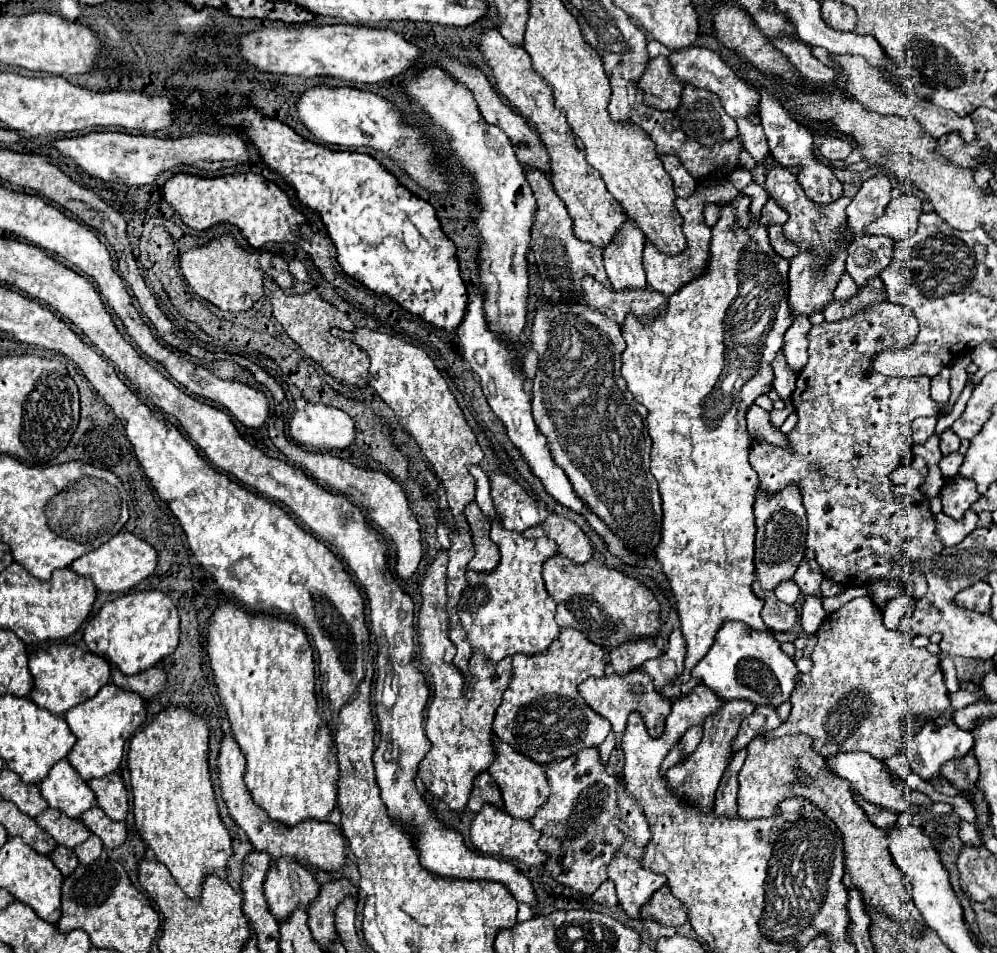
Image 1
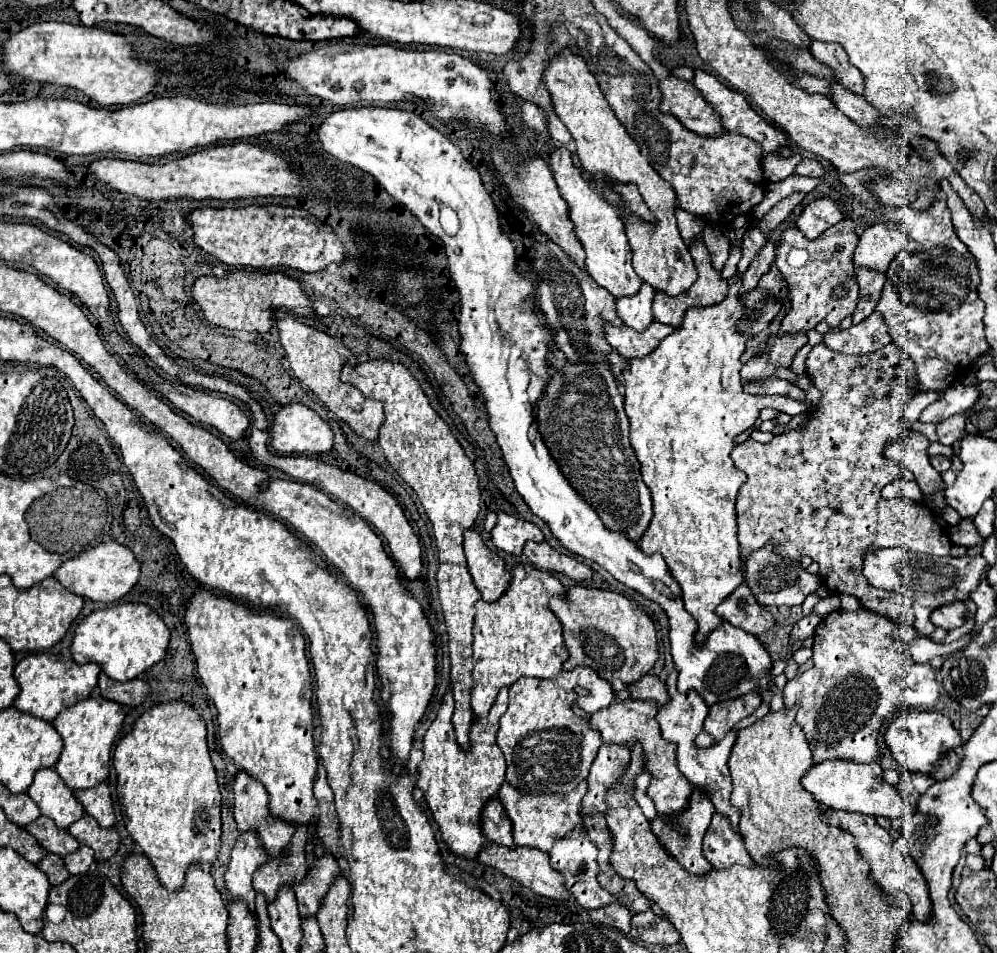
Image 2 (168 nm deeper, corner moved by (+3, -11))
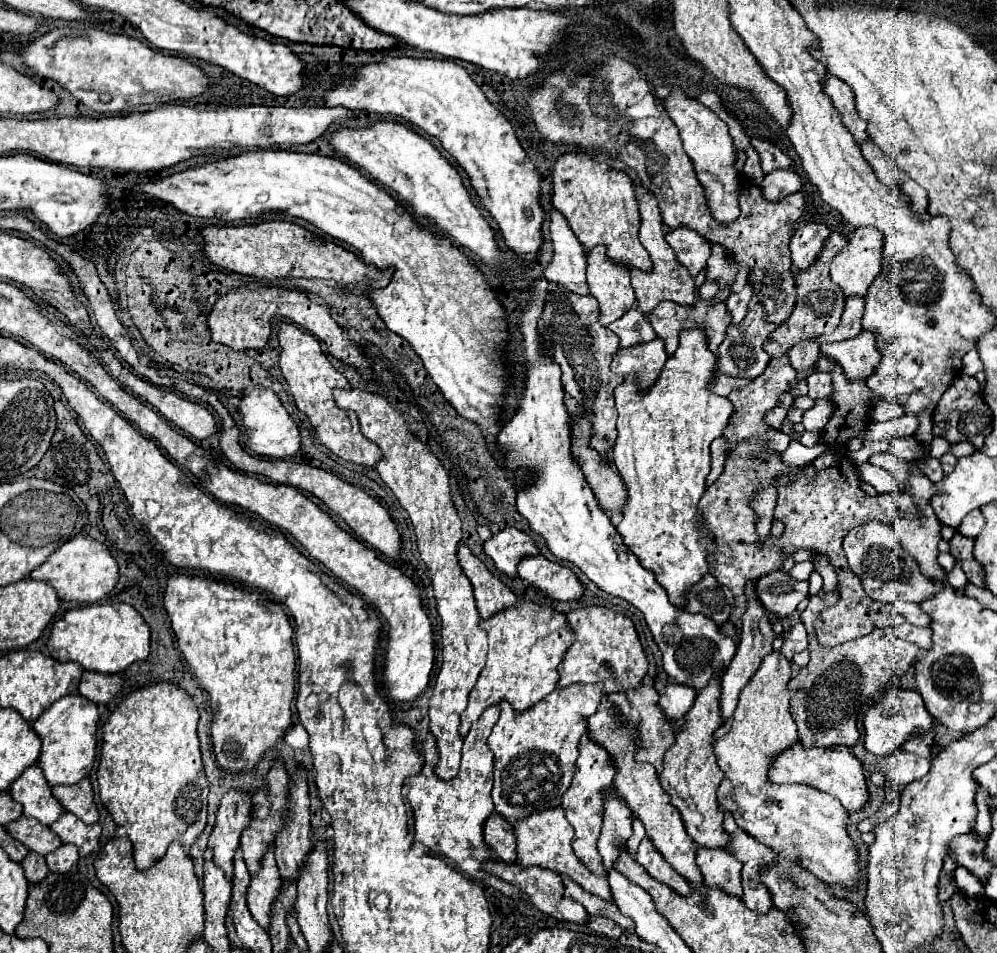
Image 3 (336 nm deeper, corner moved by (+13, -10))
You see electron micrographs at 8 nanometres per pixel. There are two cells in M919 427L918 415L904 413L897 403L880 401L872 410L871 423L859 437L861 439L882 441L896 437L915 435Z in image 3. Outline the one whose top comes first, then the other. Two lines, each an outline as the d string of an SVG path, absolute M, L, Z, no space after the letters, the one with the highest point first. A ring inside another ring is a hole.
M880 401L872 410L871 421L887 422L890 419L897 418L902 415L904 410L897 403Z
M903 413L897 418L890 419L887 422L871 421L871 423L868 423L868 427L859 434L859 437L870 441L882 441L896 437L912 436L915 435L918 427L918 415Z

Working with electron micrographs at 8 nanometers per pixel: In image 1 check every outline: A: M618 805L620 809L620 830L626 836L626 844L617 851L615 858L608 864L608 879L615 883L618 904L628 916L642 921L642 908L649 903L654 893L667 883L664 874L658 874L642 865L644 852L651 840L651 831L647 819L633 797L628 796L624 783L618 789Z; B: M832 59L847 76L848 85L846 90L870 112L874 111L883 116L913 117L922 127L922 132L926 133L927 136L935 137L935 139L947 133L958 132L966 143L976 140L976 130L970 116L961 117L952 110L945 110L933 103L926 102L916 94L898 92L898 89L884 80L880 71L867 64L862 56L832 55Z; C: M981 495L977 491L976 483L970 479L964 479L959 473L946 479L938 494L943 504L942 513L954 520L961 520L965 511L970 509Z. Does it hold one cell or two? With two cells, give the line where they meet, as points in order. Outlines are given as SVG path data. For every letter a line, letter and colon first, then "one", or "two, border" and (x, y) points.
A: one
B: one
C: one

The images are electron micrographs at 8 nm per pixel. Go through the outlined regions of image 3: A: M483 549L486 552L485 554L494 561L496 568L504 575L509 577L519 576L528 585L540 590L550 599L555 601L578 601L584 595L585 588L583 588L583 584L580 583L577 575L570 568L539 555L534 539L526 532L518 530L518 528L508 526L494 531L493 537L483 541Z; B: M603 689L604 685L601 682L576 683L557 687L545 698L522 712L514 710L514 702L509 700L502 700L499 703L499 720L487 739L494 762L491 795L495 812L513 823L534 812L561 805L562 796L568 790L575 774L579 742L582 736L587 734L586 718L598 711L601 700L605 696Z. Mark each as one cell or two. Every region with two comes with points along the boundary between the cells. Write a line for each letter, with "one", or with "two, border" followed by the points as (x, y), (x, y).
A: two, border (538, 555), (524, 556), (517, 564), (517, 575)
B: one

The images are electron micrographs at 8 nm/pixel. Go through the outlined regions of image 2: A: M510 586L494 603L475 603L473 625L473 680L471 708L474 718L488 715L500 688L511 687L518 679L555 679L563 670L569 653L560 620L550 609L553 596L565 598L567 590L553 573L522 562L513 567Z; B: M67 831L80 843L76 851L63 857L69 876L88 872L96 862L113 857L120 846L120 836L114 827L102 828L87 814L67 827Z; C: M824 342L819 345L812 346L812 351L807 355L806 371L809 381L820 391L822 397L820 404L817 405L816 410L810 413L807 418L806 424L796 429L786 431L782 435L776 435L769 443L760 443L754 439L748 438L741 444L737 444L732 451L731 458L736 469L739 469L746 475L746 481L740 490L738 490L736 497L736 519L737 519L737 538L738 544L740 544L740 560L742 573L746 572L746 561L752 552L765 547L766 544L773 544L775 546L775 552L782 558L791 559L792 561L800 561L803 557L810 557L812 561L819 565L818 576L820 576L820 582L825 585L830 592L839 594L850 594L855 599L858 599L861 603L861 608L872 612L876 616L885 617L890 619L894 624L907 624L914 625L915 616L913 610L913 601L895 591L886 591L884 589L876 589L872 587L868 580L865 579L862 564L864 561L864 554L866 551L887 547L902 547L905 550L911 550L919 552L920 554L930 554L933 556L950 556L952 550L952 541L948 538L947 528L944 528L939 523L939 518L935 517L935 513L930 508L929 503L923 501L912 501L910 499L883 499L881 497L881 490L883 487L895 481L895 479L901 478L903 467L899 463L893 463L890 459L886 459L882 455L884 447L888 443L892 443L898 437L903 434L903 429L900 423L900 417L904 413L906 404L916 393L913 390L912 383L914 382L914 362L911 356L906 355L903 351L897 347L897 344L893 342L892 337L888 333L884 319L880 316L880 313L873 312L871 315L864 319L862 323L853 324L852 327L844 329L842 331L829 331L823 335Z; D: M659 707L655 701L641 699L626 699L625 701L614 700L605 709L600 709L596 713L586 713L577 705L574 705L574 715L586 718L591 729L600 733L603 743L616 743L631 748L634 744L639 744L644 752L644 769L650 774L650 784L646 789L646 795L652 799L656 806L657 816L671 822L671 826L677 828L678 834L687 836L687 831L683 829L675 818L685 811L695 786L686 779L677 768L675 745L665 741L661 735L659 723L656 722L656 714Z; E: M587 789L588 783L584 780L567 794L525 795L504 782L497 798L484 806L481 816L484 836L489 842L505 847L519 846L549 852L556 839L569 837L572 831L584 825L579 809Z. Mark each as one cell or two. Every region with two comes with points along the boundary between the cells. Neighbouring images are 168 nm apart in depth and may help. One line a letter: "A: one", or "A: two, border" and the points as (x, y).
A: one
B: two, border (80, 845), (86, 844), (93, 851), (95, 862)
C: two, border (822, 342), (841, 353), (857, 355), (867, 354), (893, 342)
D: one
E: two, border (497, 797), (511, 822), (512, 839), (515, 845)

